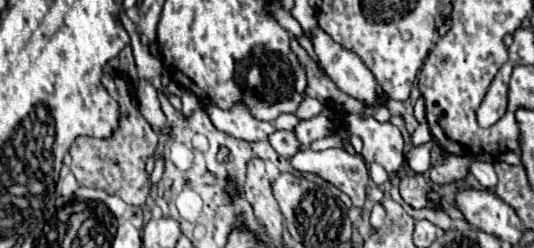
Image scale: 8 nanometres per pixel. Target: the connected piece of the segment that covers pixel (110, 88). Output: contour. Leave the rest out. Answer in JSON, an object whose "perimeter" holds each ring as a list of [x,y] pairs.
{"perimeter":[[[105,72],[101,84],[109,92],[109,96],[113,96],[113,100],[119,104],[119,128],[111,134],[111,138],[105,140],[79,136],[71,146],[71,172],[75,174],[81,186],[105,190],[109,194],[119,196],[127,204],[141,206],[149,196],[149,176],[145,172],[145,162],[149,156],[155,154],[159,138],[153,132],[151,124],[141,116],[137,102],[131,98],[121,74]]]}

